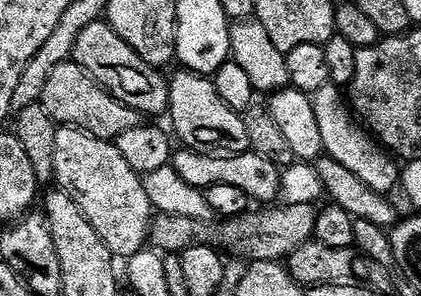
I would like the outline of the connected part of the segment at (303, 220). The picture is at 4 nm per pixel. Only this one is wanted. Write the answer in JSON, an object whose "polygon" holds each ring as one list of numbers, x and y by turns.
{"polygon":[[289,202,261,210,264,210,261,214,249,212,240,218,223,219,216,224,220,226,211,226,213,224,211,221,190,216,157,213,152,220,150,242,157,251,165,255,180,255,186,248,195,246,215,246,228,256,233,254,236,258,248,258,247,260,252,262,283,263,298,248,302,248,302,244,313,241,314,224,318,213,313,203]]}

